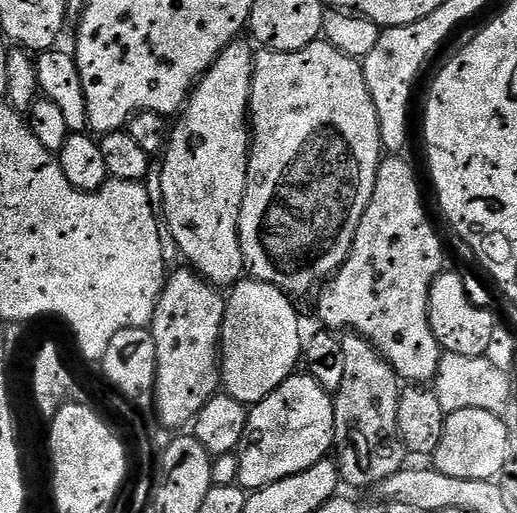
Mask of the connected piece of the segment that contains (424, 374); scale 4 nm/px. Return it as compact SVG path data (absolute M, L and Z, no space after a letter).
M398 154L387 155L383 159L382 165L378 167L374 193L370 199L368 210L356 230L356 238L352 242L352 250L348 254L346 261L342 263L342 267L325 284L321 285L320 291L317 293L317 296L319 295L318 316L327 324L323 324L327 329L338 330L334 328L347 328L350 332L359 332L366 339L363 341L373 348L383 360L390 363L392 370L398 375L399 381L409 382L414 386L426 386L435 379L443 355L442 347L438 345L438 339L436 334L432 334L432 326L430 325L430 291L434 285L434 279L441 276L444 271L444 265L442 265L442 240L438 237L438 232L434 229L433 222L426 217L426 208L422 205L422 188L418 185L418 176L414 173L413 166L408 161L401 160L402 158Z

